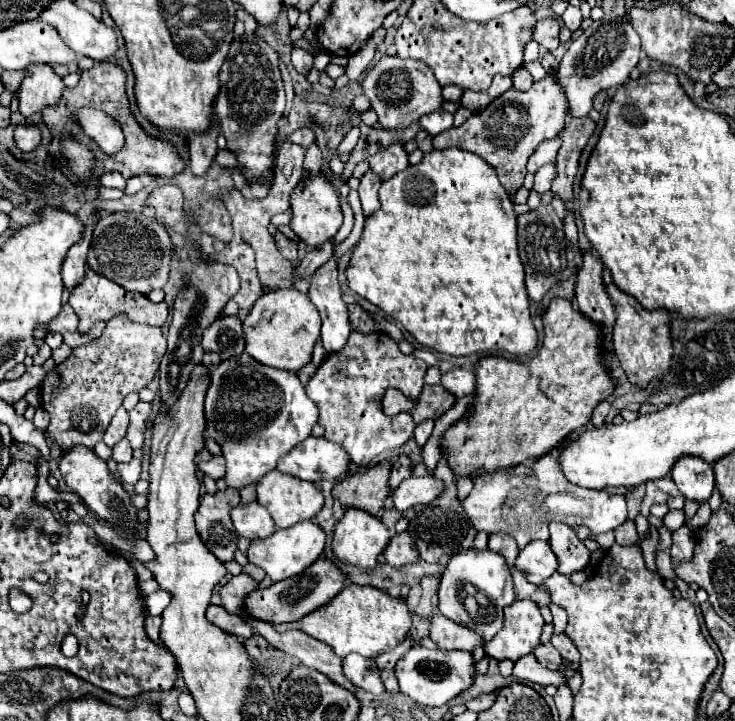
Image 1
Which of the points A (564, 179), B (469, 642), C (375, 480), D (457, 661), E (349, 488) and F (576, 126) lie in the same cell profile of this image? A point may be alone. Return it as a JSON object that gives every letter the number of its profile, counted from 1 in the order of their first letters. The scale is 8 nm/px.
{"A":1,"B":2,"C":3,"D":4,"E":3,"F":1}

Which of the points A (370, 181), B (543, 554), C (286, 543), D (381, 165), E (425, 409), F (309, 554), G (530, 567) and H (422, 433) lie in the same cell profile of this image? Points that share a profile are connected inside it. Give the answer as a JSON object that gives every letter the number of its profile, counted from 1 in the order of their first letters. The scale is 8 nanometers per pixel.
{"A":1,"B":2,"C":3,"D":4,"E":5,"F":3,"G":2,"H":6}

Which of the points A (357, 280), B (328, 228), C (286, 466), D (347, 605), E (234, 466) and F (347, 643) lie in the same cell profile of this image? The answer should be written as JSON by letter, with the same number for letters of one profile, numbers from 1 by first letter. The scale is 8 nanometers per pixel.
{"A":1,"B":2,"C":3,"D":4,"E":5,"F":4}

